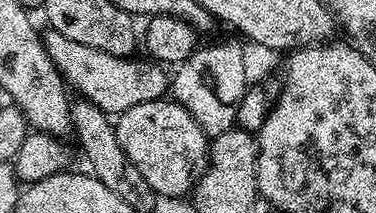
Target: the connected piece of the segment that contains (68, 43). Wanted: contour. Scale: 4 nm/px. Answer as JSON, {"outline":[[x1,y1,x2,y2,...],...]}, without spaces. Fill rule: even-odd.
{"outline":[[51,28,43,32,42,42,63,80,72,89,74,87,83,100,92,102,111,117,117,117,138,103,161,100,169,90,169,74,159,62,134,62,130,57,113,56,111,53,98,51,94,47,68,39,66,35,61,35]]}

